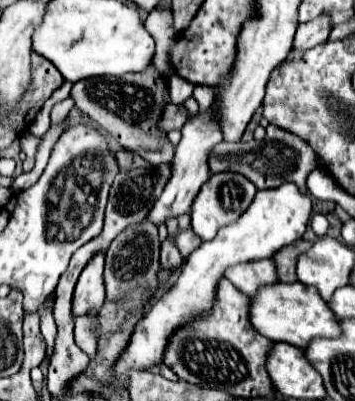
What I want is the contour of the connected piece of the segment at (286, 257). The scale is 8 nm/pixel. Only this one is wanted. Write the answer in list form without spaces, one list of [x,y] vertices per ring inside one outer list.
[[[298,239],[298,241],[294,241],[294,245],[286,245],[286,249],[280,249],[278,253],[274,253],[272,261],[276,265],[278,281],[282,281],[282,283],[296,281],[296,259],[308,247],[310,247],[310,241]]]

